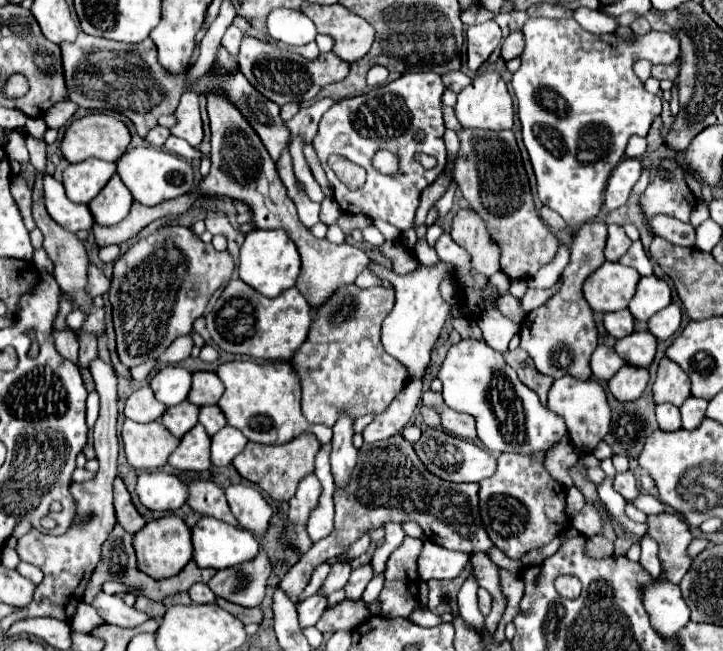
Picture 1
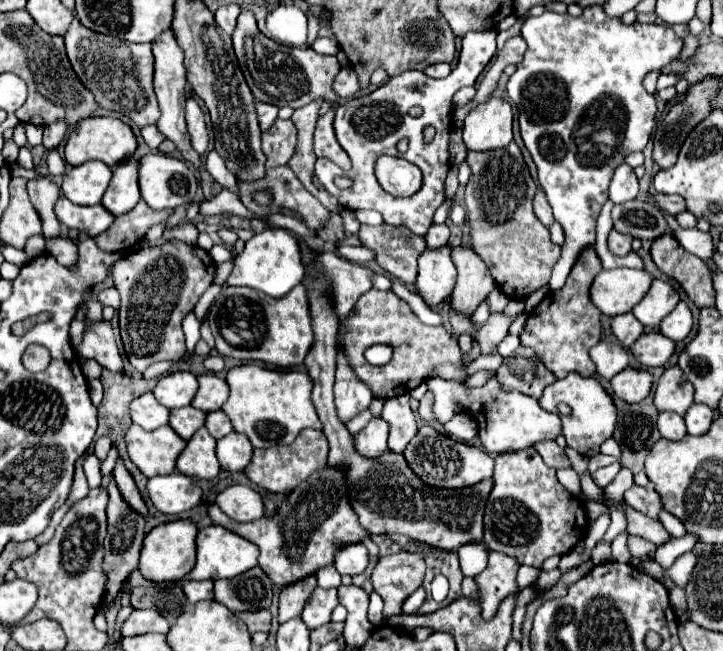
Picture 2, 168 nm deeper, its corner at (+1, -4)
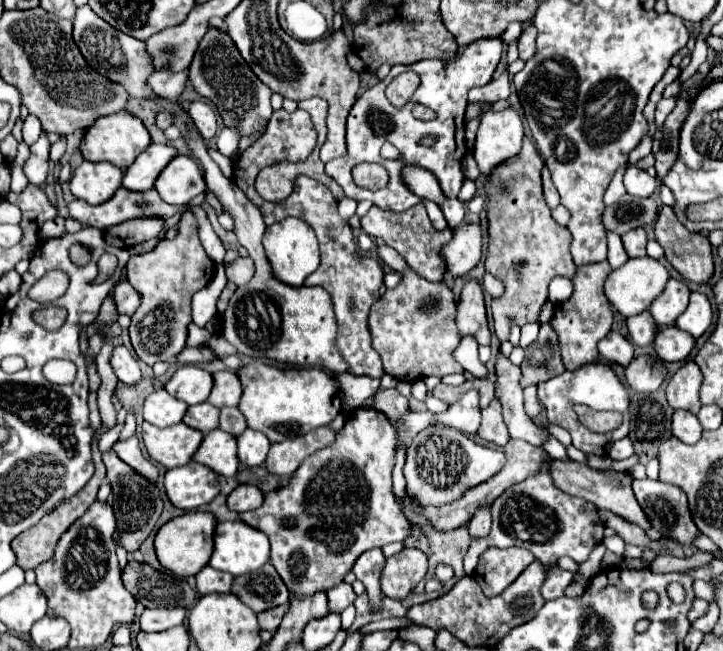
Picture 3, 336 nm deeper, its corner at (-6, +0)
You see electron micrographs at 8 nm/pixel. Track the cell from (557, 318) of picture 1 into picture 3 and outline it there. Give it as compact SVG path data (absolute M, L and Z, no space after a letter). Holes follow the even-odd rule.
M597 262L597 264L585 264L577 268L577 274L573 276L573 286L575 292L573 296L555 306L555 316L551 320L551 326L559 334L559 344L561 344L561 356L563 364L567 370L577 370L583 364L597 362L599 352L597 352L597 342L607 336L613 324L613 308L603 292L605 278L611 274L609 262Z

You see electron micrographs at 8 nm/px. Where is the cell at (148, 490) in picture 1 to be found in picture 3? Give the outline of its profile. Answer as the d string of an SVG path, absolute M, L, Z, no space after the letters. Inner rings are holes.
M191 460L165 474L165 490L175 508L197 510L199 506L209 504L219 494L221 486L211 468Z

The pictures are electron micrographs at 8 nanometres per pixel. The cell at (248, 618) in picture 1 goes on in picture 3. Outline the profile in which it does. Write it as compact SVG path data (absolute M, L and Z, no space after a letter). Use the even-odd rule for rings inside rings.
M281 604L279 608L273 608L273 610L267 610L267 612L263 612L263 614L257 614L257 618L259 618L259 626L261 626L263 630L275 632L277 626L281 624L281 620L283 620L287 608L289 608L287 604Z

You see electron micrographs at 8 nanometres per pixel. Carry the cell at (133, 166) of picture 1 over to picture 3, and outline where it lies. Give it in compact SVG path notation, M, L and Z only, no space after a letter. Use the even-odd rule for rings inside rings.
M177 156L171 164L167 164L165 172L159 174L155 188L167 204L183 206L197 194L205 192L205 180L193 158Z

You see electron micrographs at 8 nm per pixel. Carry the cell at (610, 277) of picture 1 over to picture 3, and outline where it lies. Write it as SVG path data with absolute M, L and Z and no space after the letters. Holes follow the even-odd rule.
M649 256L629 258L621 268L617 268L609 274L609 278L605 282L605 294L607 294L609 302L617 308L617 312L621 312L627 318L627 316L647 310L651 306L651 302L657 296L661 296L667 280L669 280L669 272L659 260L653 260Z

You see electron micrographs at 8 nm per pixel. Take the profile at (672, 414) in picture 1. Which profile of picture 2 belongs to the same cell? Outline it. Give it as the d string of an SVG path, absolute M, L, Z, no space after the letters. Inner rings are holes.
M660 412L658 430L668 440L682 440L686 436L684 420L676 412Z

